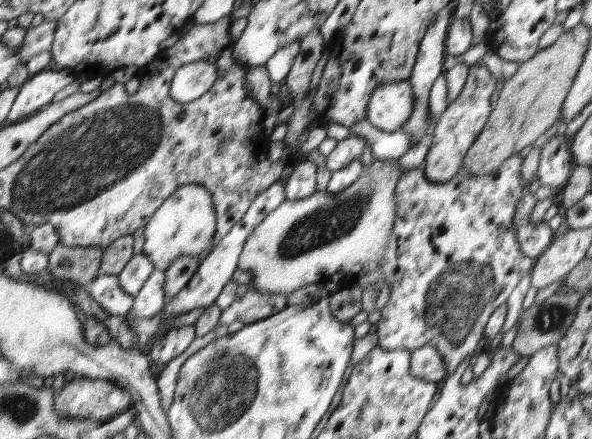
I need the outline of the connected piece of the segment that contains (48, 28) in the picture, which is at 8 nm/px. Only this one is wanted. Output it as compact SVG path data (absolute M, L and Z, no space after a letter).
M43 20L36 27L30 25L27 28L25 38L16 50L20 61L26 64L34 55L50 50L56 28L57 20Z

